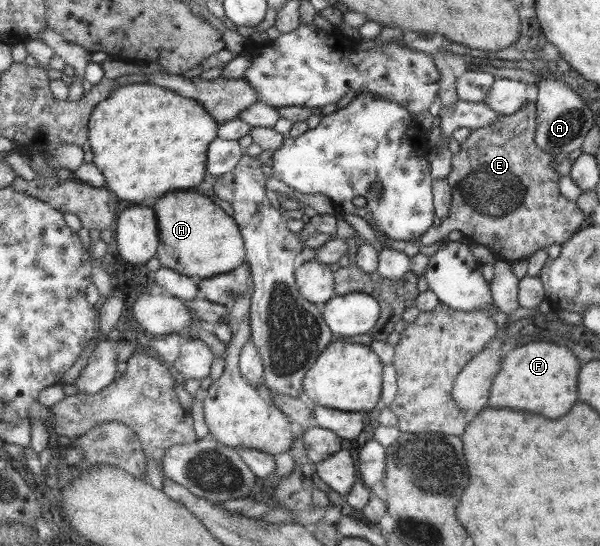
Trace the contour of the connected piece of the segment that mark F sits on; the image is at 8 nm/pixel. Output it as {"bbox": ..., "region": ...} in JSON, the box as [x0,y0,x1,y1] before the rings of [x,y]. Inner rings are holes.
{"bbox":[490,341,578,418],"region":[[[534,341],[512,350],[502,360],[502,372],[494,376],[494,388],[490,388],[490,408],[512,408],[538,412],[542,416],[560,418],[576,402],[576,374],[578,360],[564,346],[550,342]]]}

